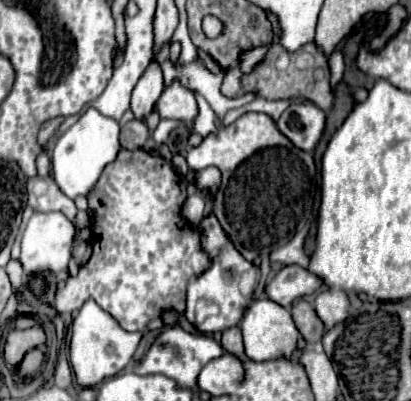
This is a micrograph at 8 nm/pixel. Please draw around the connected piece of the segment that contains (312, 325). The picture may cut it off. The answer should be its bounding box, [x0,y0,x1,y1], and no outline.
[291,298,325,344]

